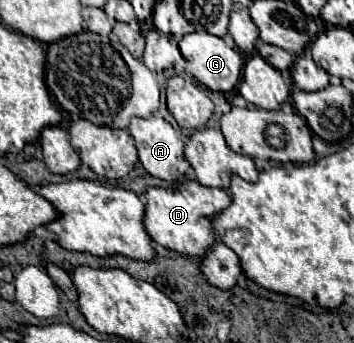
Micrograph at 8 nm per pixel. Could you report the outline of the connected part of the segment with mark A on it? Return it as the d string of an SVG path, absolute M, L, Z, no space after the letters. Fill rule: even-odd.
M154 115L150 119L140 119L140 117L134 117L130 121L130 127L128 127L134 143L136 143L136 149L138 149L138 157L140 157L140 163L142 167L152 175L152 177L158 177L158 179L164 179L164 181L180 181L184 179L186 171L190 169L190 163L184 159L184 143L180 139L180 135L174 131L174 127L160 115Z

